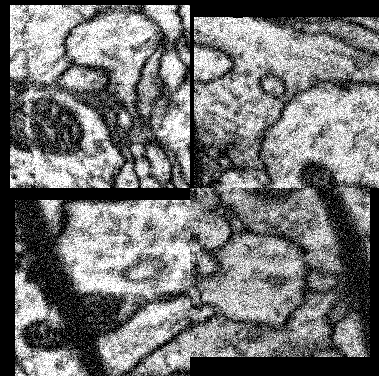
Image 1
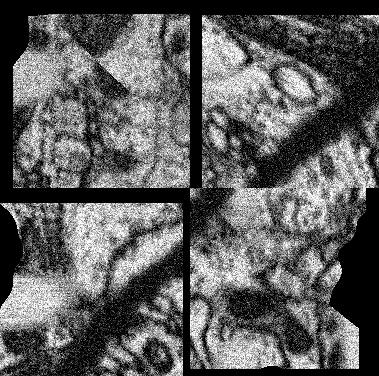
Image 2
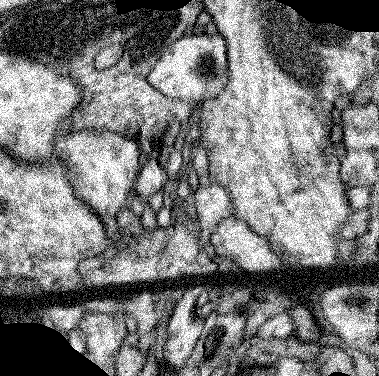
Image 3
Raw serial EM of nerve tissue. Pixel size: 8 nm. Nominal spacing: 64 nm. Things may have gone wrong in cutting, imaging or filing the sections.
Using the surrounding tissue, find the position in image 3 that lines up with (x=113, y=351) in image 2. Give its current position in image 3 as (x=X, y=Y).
(x=254, y=329)

